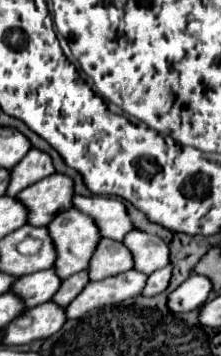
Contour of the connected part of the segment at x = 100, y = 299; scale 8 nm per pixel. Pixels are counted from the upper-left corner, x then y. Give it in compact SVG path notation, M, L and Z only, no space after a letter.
M127 270L123 274L111 276L103 282L89 282L79 296L65 308L67 320L71 318L81 318L85 312L99 308L99 306L109 306L109 304L119 304L127 298L139 296L143 286L145 286L147 276L137 272L137 270Z

